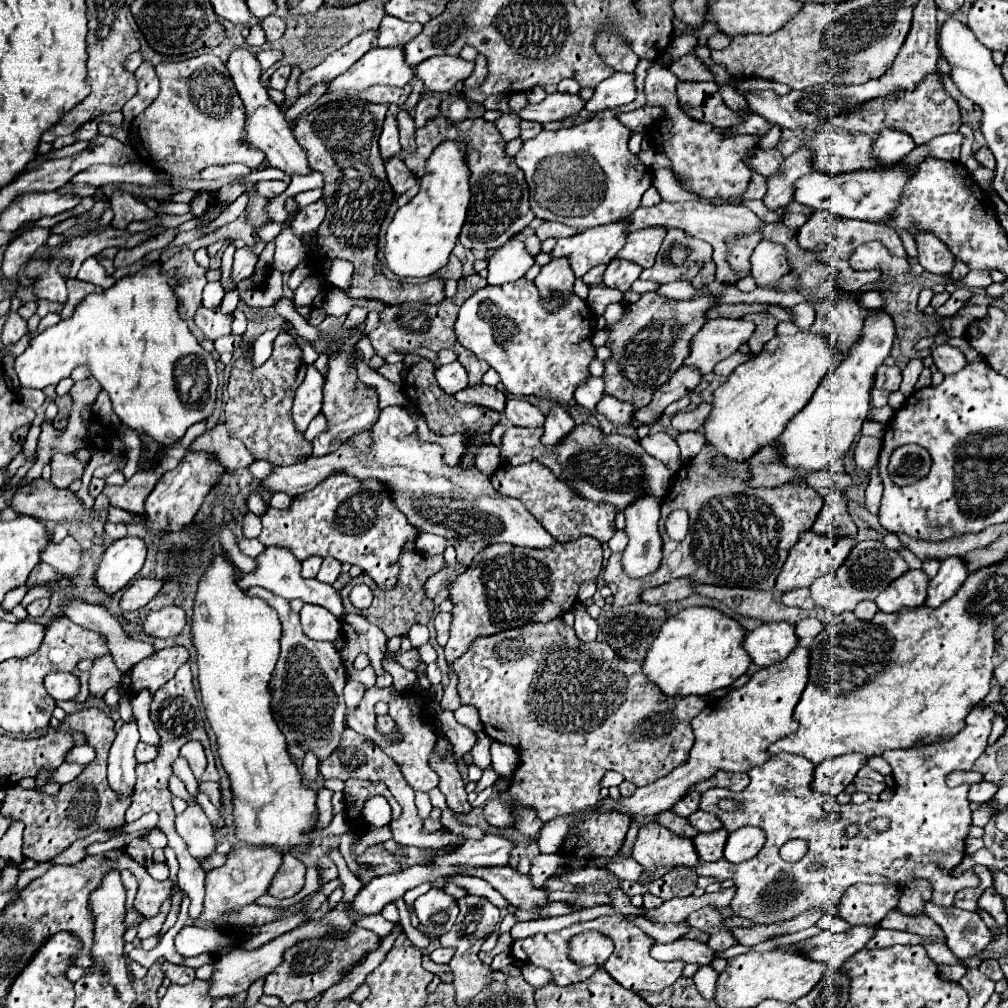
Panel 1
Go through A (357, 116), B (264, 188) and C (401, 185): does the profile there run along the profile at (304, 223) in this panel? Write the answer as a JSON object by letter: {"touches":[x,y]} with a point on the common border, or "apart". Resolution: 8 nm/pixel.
{"A":{"touches":[325,214]},"B":"apart","C":"apart"}

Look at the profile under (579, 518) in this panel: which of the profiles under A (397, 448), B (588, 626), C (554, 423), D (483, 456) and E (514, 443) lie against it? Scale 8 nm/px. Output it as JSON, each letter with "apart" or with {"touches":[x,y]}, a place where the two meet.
{"A":{"touches":[525,508]},"B":"apart","C":"apart","D":{"touches":[496,468]},"E":{"touches":[563,481]}}

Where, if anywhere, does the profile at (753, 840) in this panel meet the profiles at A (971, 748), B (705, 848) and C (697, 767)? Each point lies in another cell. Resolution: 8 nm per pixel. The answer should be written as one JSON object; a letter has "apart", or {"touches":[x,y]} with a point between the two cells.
{"A":{"touches":[759,850]},"B":{"touches":[724,845]},"C":"apart"}

